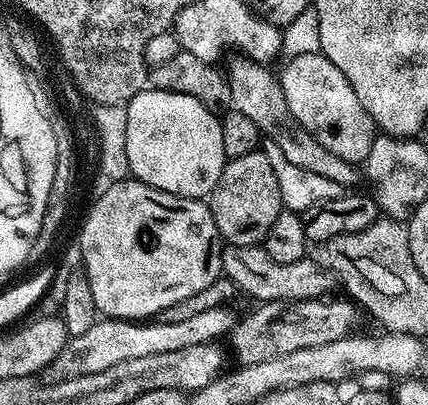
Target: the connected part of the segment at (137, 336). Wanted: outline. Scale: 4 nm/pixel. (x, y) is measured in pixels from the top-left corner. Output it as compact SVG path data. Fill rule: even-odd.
M225 307L204 310L203 313L181 322L168 322L161 318L153 322L99 318L92 326L92 330L67 339L64 350L60 350L58 357L46 368L45 379L50 382L71 380L84 374L108 370L108 366L116 366L116 362L128 362L128 358L144 358L148 354L169 354L172 350L185 350L187 346L221 341L221 336L229 337L233 333L236 323L236 316L226 311L230 310Z

